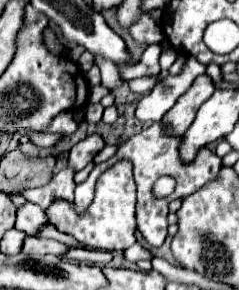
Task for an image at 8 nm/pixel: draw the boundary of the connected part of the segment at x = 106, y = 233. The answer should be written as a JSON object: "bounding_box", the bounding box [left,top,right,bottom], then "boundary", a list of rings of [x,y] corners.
{"bounding_box":[48,159,136,251],"boundary":[[[122,159],[108,171],[104,171],[96,183],[96,197],[88,215],[76,215],[72,211],[72,203],[56,201],[48,211],[48,221],[64,233],[72,233],[72,237],[92,249],[100,251],[124,251],[136,243],[136,183],[132,177],[132,163]]]}

